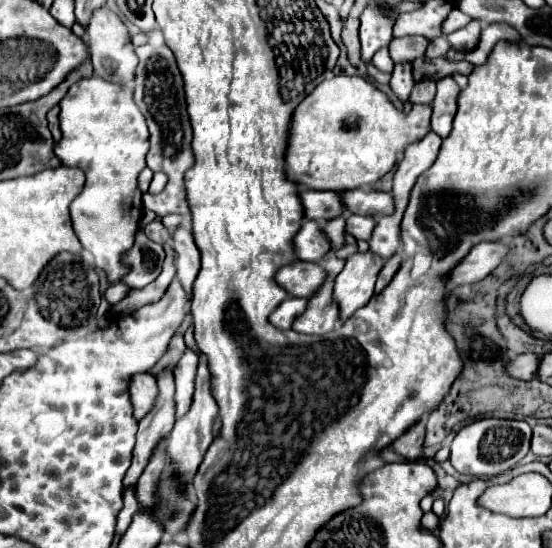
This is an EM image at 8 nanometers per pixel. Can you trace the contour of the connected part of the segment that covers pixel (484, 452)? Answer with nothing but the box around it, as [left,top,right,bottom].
[450,419,532,477]

